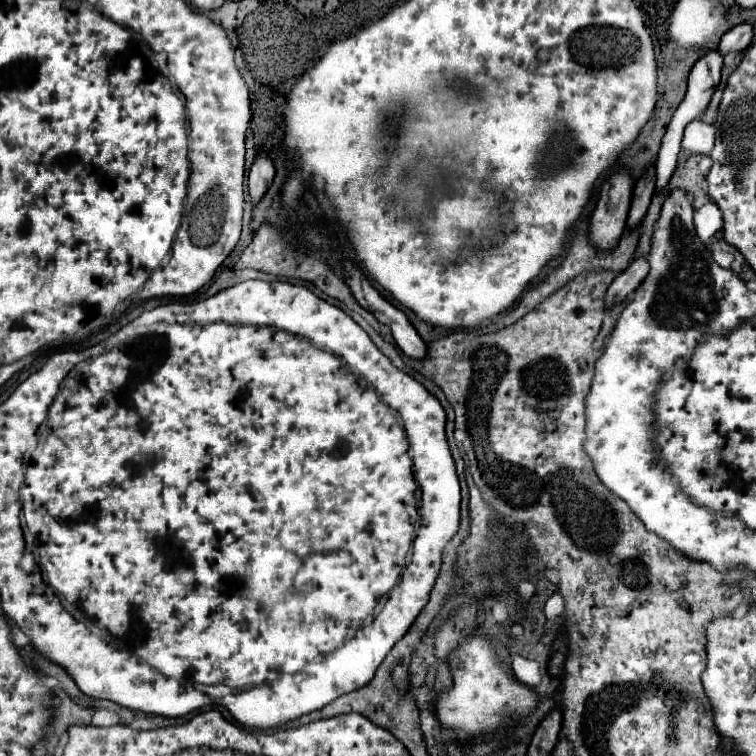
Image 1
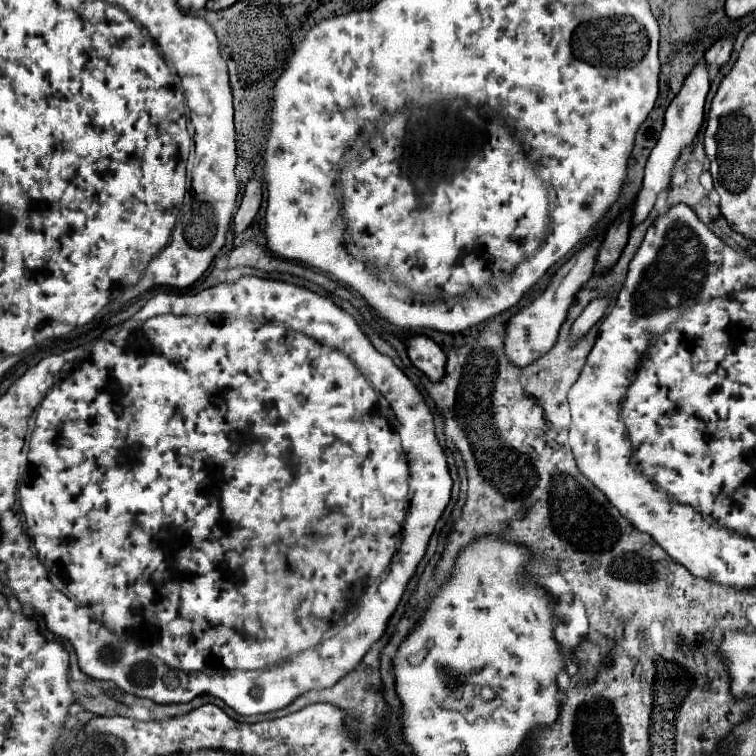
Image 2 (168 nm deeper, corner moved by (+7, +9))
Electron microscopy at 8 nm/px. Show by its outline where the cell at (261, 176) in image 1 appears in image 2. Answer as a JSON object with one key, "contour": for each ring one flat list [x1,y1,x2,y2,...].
{"contour":[[250,179,248,185,244,187,244,197,238,207,238,213,234,217,234,235,246,231,250,223,254,221,258,209,262,203,262,183,258,179]]}

